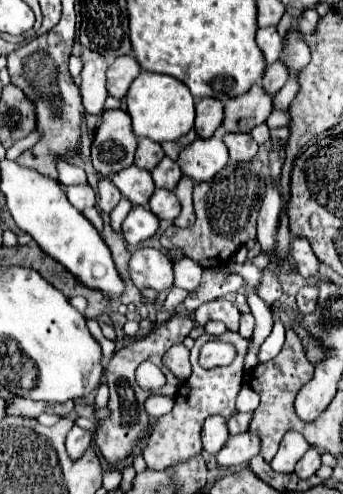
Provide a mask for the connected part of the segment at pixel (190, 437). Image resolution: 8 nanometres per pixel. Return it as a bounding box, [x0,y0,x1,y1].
[142,331,252,469]

